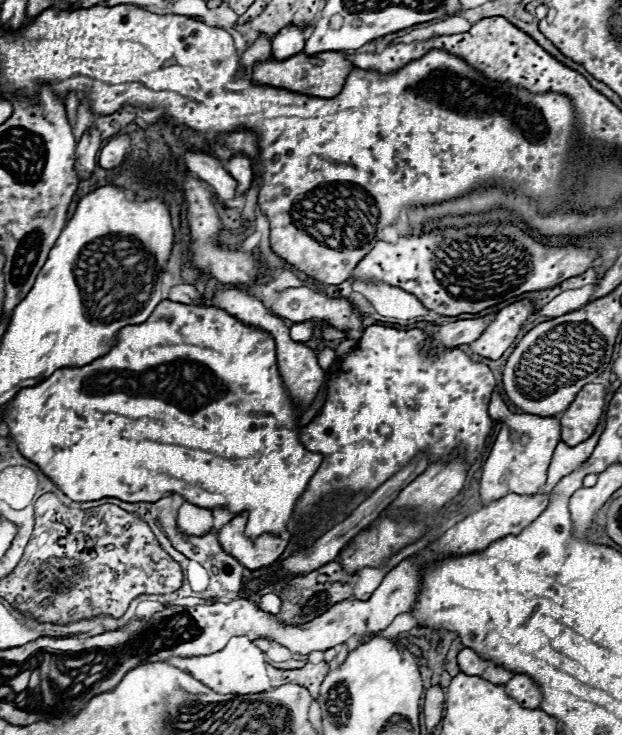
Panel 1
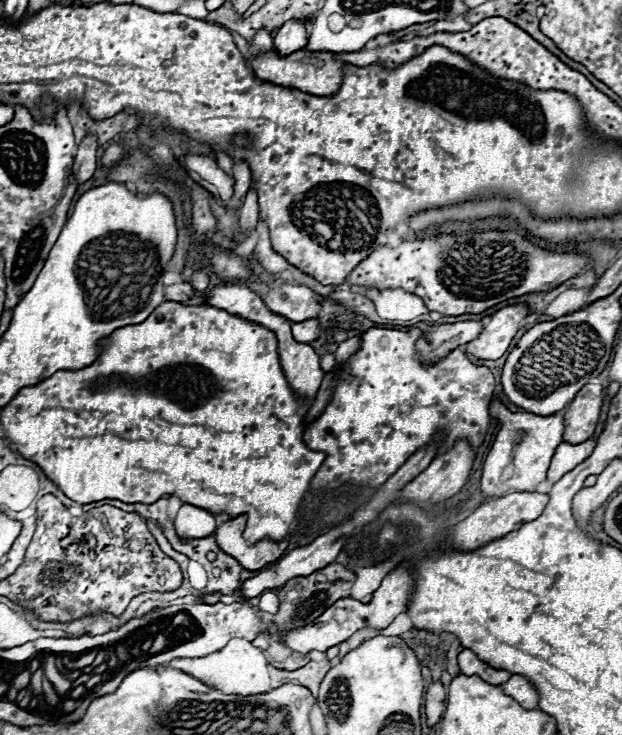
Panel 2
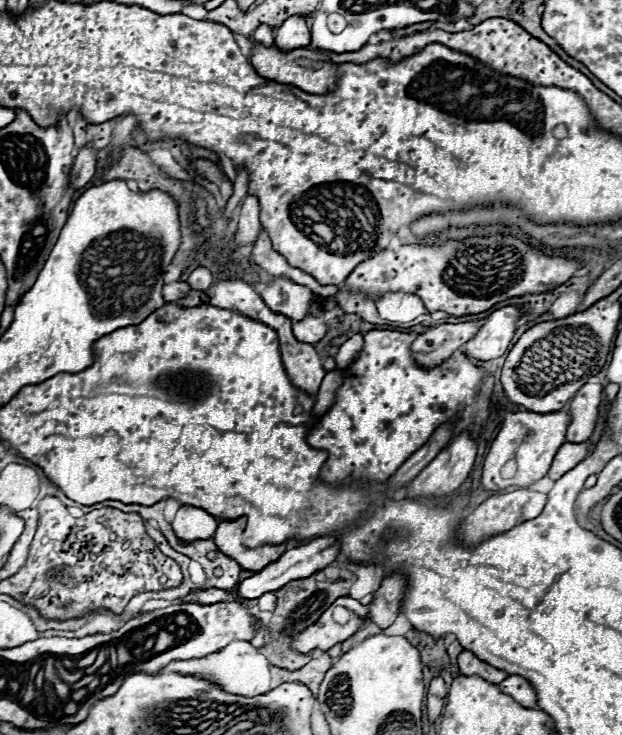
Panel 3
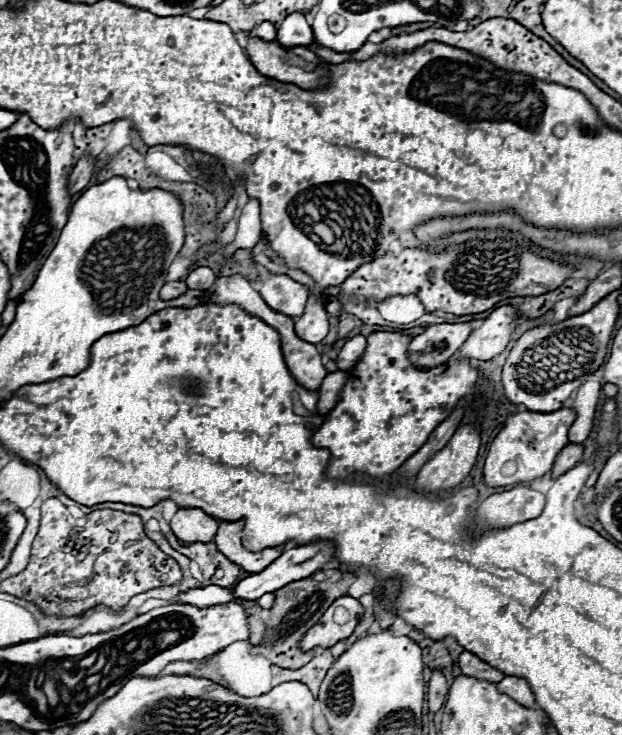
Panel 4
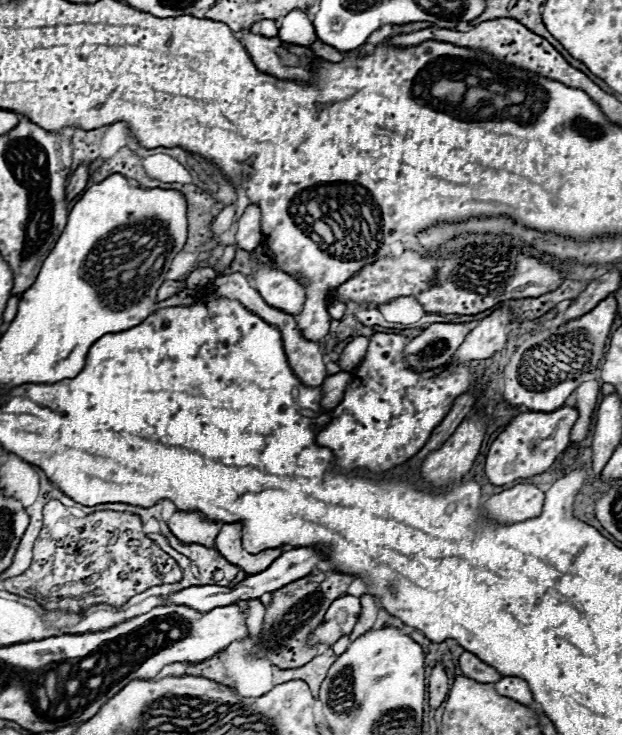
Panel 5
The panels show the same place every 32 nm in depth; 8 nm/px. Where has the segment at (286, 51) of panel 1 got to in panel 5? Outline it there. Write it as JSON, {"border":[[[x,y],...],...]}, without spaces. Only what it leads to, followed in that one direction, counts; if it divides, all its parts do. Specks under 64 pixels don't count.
{"border":[[[294,8],[292,12],[288,12],[282,20],[278,36],[280,36],[280,40],[290,42],[290,44],[310,46],[316,40],[316,32],[308,18],[308,12],[300,10],[300,8]]]}

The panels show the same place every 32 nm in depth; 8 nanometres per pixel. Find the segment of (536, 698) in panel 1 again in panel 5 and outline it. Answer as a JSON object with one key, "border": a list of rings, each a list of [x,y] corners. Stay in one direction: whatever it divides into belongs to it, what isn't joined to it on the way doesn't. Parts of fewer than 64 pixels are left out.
{"border":[[[508,676],[508,678],[502,678],[494,684],[494,690],[500,694],[500,696],[506,696],[506,698],[512,698],[520,704],[532,704],[532,692],[528,688],[528,684],[520,678],[514,678],[514,676]]]}

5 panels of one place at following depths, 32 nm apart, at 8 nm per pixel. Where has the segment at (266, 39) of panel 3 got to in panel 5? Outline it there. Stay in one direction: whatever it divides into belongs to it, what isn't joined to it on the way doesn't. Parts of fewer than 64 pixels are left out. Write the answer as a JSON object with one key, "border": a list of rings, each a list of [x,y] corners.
{"border":[[[260,20],[254,24],[252,28],[254,32],[260,32],[262,36],[278,36],[278,30],[280,30],[280,24],[276,20]]]}

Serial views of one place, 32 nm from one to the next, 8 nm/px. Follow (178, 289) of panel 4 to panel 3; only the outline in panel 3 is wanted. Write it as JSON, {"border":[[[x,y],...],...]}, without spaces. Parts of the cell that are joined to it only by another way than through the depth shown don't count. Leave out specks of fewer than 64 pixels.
{"border":[[[172,282],[162,288],[162,298],[166,302],[174,302],[178,298],[184,298],[188,292],[190,292],[190,286],[186,282]]]}

